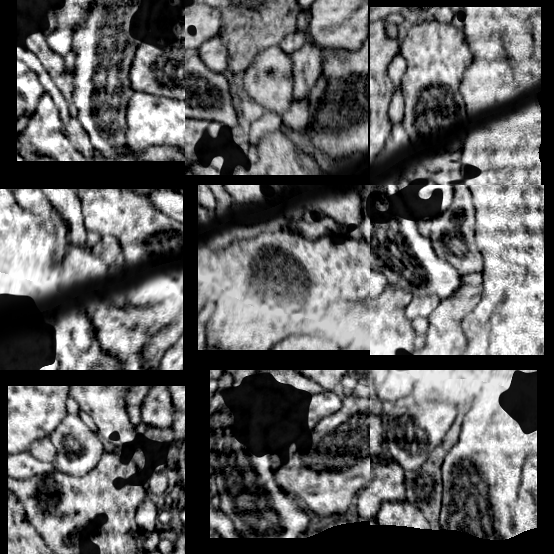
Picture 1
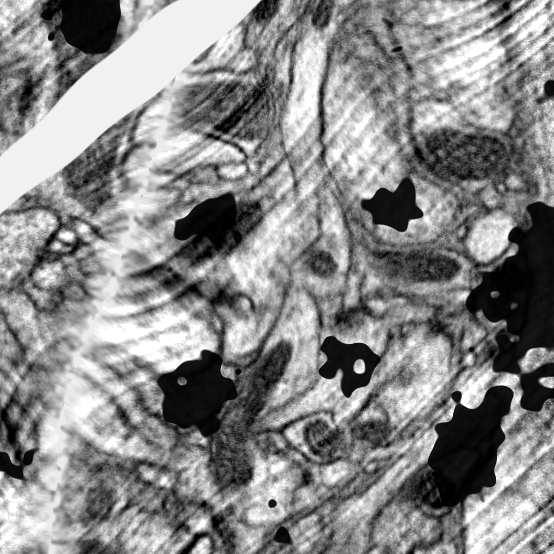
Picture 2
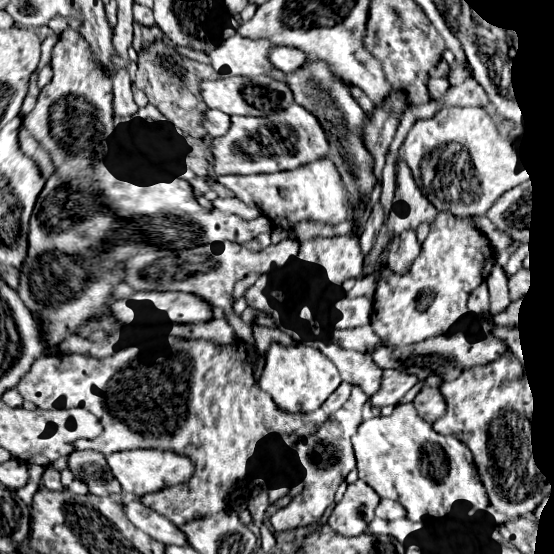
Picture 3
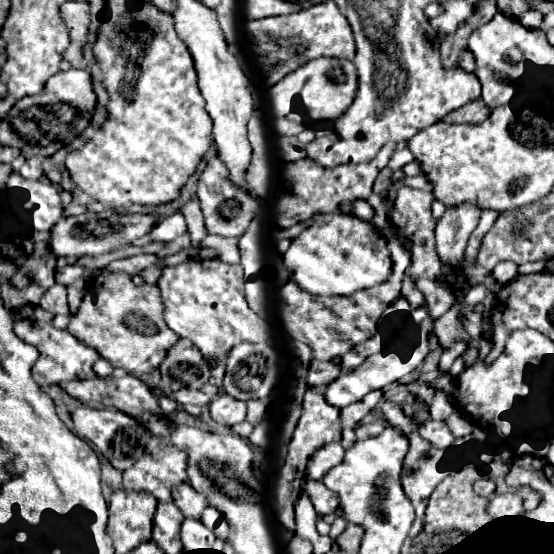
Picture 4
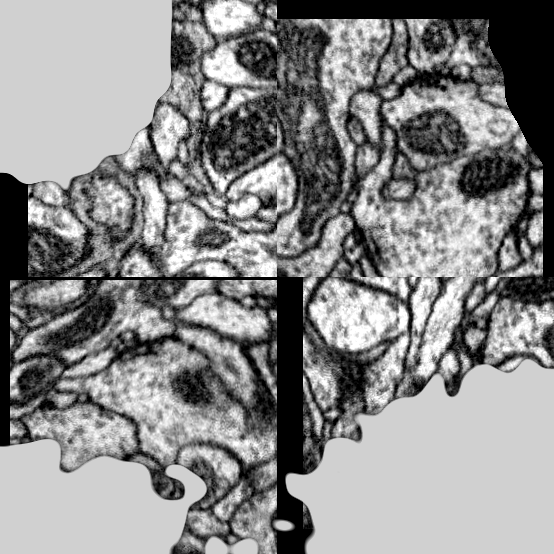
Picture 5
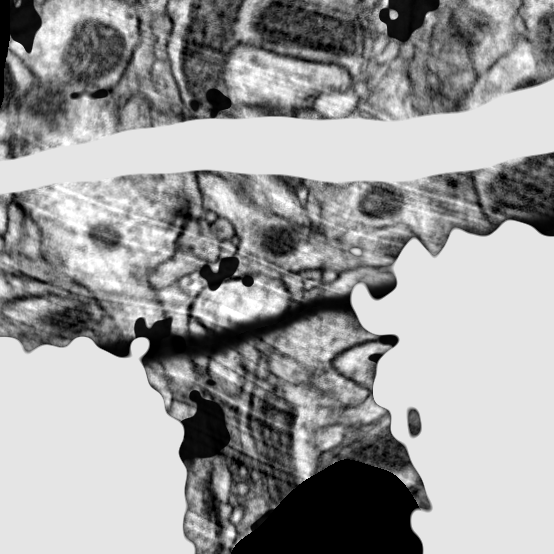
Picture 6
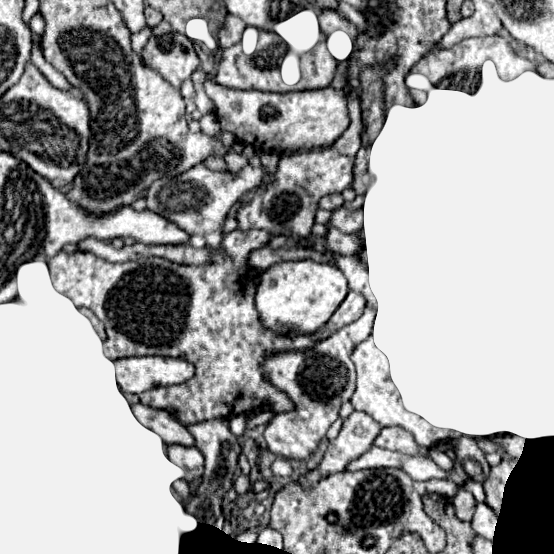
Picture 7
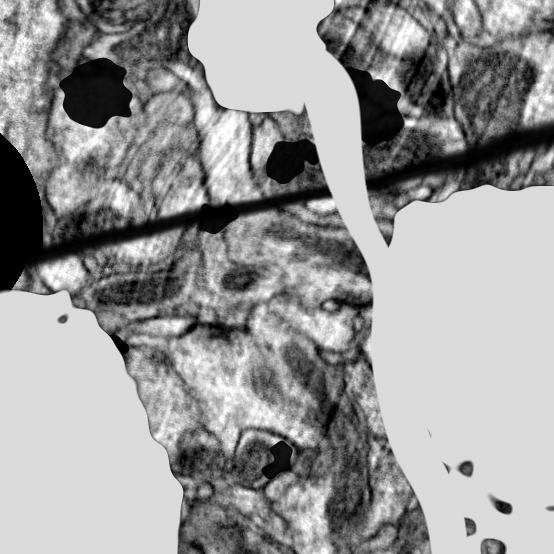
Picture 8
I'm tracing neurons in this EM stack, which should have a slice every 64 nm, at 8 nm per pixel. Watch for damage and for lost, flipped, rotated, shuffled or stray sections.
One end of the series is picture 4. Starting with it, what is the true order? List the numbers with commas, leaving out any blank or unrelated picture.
4, 2, 8, 5, 6, 1, 3, 7

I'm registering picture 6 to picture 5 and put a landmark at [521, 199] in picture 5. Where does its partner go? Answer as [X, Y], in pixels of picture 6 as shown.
[15, 146]

